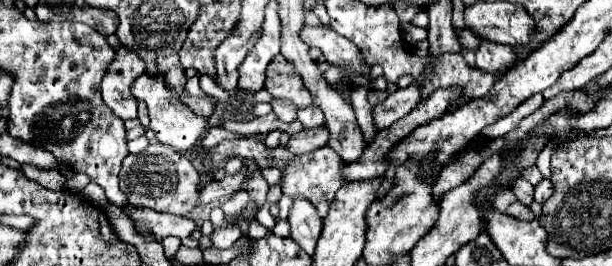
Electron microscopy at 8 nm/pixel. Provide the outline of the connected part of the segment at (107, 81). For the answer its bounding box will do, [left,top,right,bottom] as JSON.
[101,45,145,119]

